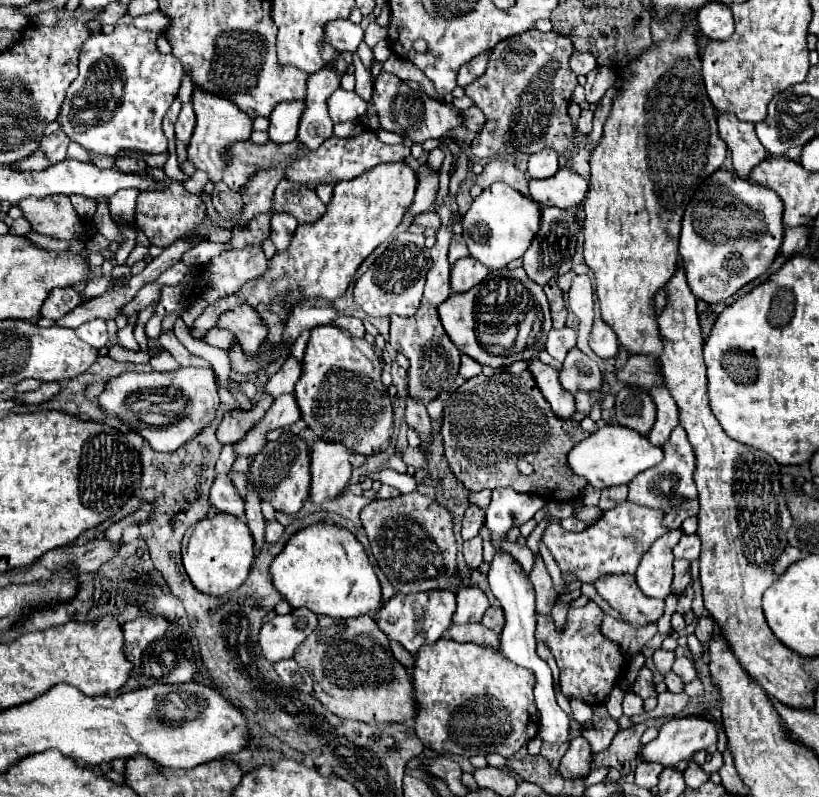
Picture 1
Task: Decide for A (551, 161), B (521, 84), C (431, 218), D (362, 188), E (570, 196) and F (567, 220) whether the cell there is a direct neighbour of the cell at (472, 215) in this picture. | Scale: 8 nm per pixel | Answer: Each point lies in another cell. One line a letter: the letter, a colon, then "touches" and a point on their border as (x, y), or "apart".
A: apart
B: apart
C: apart
D: apart
E: touches (535, 201)
F: touches (535, 232)

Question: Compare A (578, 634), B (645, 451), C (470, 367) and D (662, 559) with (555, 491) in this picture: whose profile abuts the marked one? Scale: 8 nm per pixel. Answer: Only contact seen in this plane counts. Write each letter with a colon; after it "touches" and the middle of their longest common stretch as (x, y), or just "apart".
A: apart
B: touches (571, 449)
C: touches (474, 375)
D: apart

